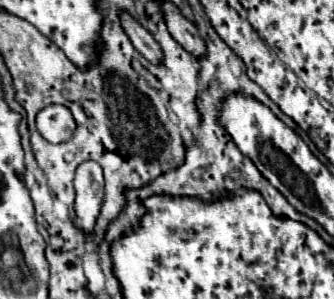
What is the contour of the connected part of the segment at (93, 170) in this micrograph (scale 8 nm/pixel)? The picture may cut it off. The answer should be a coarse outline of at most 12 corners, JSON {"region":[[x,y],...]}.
{"region":[[100,164],[76,168],[74,226],[92,234],[104,198]]}

